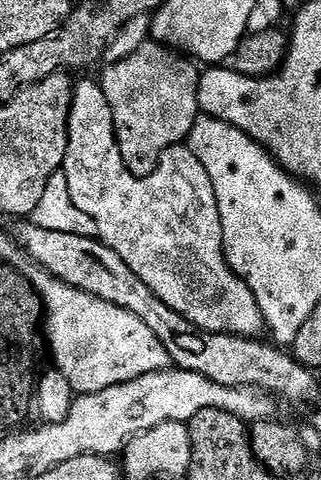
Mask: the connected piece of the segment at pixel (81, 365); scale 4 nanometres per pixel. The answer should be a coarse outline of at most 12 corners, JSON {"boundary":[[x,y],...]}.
{"boundary":[[35,268],[54,369],[76,395],[172,365],[133,312]]}

